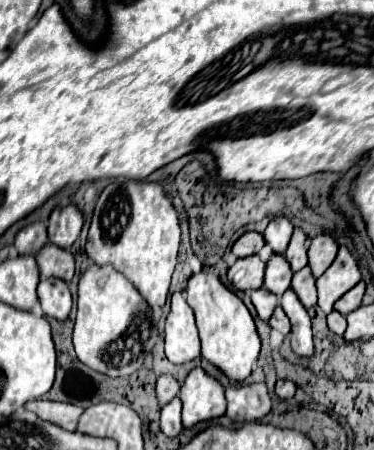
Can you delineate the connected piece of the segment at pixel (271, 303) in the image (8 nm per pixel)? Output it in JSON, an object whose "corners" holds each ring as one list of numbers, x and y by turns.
{"corners":[[257,289,251,293,251,301,253,301,259,317,269,321,269,317,273,315,273,311,277,307,277,295,271,295,267,289]]}

